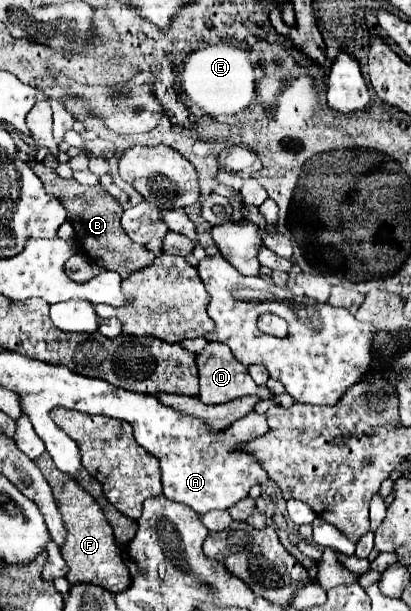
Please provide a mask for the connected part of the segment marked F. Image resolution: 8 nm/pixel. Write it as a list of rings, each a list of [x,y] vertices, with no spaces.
[[[42,453],[36,459],[36,465],[40,467],[46,481],[50,483],[54,497],[58,501],[58,509],[64,515],[64,525],[68,529],[68,541],[62,549],[62,557],[70,567],[68,577],[66,577],[70,581],[70,585],[92,583],[92,585],[104,587],[110,593],[120,593],[120,591],[128,589],[128,585],[130,585],[128,567],[122,559],[118,545],[114,543],[114,533],[110,529],[110,523],[106,521],[102,509],[94,501],[94,497],[90,493],[86,493],[72,477],[68,477],[66,473],[60,473],[60,469],[56,469],[56,465],[52,463],[48,453]]]

